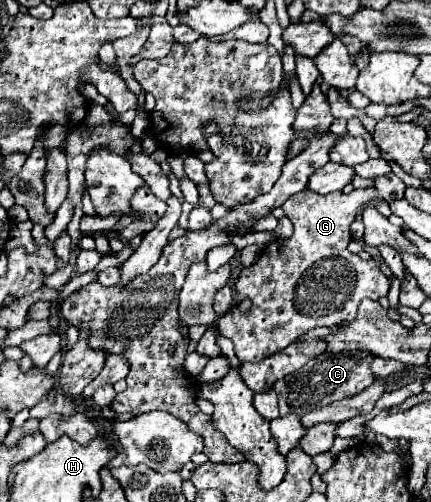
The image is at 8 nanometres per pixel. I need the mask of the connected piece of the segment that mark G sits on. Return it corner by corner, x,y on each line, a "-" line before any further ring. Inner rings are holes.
302,190
284,202
282,210
294,224
294,234
288,240
276,240
276,246
266,246
254,266
242,268
234,286
234,306
216,320
216,330
234,342
240,362
260,362
284,350
312,328
352,322
364,298
378,300
388,296
390,278
378,264
364,262
346,250
350,242
348,228
358,210
372,200
372,192
354,190
350,194
334,192
320,196
-
246,298
252,306
248,312
240,312
238,302

